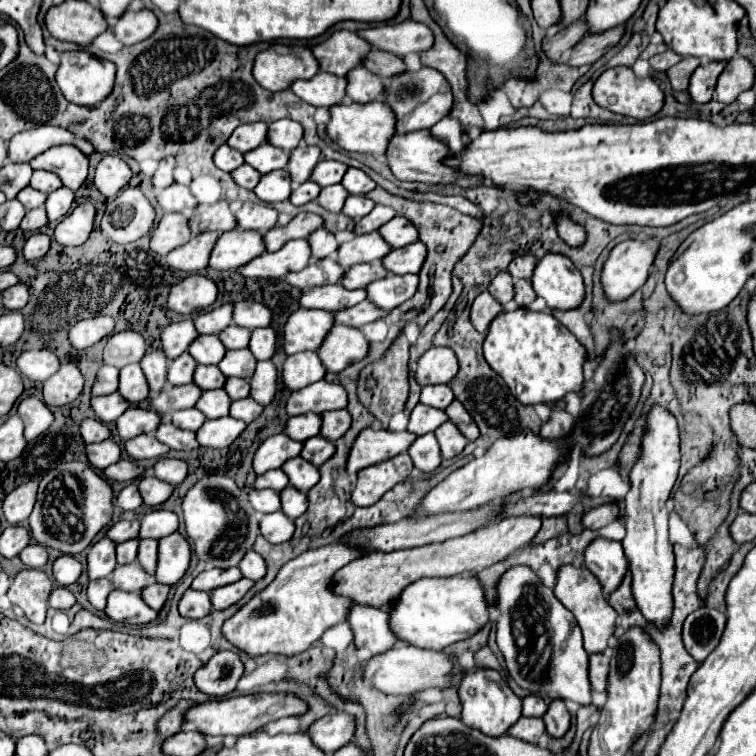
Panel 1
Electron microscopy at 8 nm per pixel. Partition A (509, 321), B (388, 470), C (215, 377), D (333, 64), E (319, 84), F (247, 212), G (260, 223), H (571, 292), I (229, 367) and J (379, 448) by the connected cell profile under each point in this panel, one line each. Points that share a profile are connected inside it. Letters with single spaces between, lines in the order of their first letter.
A
B
C
D
E
F G
H
I
J

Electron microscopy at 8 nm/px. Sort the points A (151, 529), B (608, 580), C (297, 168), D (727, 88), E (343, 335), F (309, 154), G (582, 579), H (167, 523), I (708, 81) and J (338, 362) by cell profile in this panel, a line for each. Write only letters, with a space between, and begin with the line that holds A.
A H
B
C F
D
E J
G
I

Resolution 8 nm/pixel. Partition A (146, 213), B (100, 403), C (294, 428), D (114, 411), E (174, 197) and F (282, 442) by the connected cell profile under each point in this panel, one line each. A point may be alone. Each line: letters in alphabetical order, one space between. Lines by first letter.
A
B D
C
E
F

